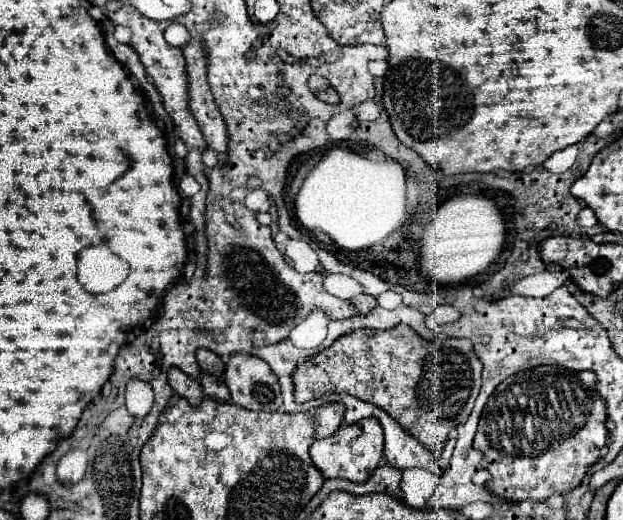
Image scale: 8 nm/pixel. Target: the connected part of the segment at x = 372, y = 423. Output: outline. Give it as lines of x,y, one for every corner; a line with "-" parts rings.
365,418
351,426
341,426
333,436
315,440
309,450
309,456
315,468
325,478
345,478
349,482
365,482
379,466
379,460
383,456
383,428
375,418

